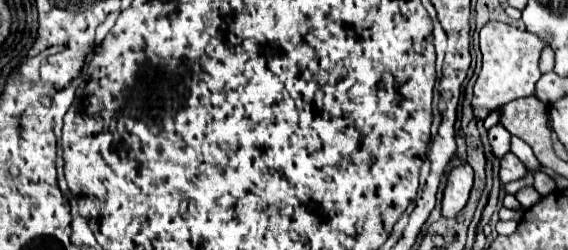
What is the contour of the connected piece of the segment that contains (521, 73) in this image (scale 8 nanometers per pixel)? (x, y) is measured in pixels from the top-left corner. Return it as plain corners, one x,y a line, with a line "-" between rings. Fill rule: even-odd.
488,22
480,30
480,52
482,52
482,70
474,84
474,98
472,108
476,118
486,118
488,112
504,106
516,98
534,94
534,84
542,76
538,70
538,58
542,48
548,44
536,34
528,34
510,24
502,22

